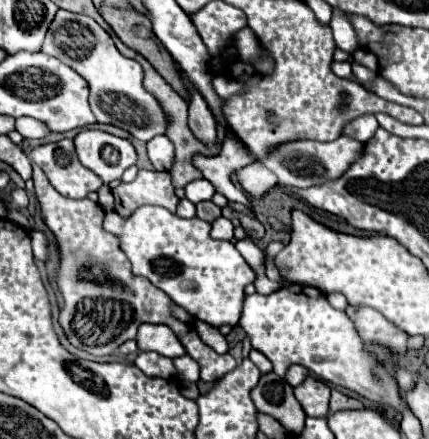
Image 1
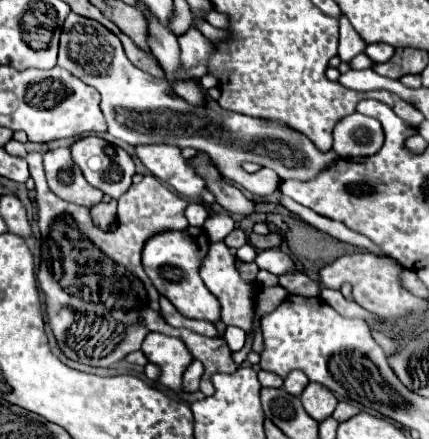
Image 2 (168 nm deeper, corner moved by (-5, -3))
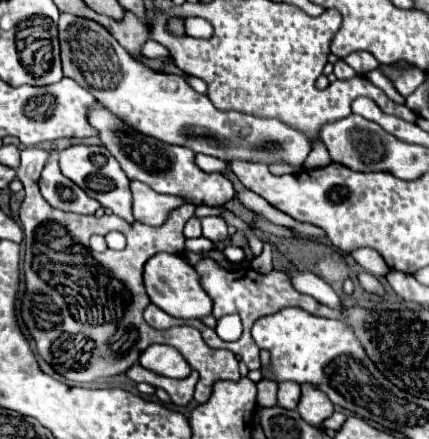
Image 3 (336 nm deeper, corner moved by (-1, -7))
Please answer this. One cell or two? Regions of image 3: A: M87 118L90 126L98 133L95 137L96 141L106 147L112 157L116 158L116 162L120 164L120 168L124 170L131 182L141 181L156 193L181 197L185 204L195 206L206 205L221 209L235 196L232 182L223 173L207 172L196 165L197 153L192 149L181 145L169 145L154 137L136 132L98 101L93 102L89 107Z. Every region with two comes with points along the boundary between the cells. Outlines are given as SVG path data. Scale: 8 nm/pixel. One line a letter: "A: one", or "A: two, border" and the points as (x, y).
A: one

